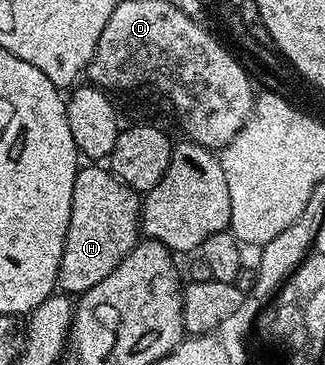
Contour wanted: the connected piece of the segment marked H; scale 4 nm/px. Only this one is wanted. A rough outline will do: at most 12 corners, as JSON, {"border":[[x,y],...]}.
{"border":[[82,166],[57,287],[104,282],[140,240],[140,196]]}

